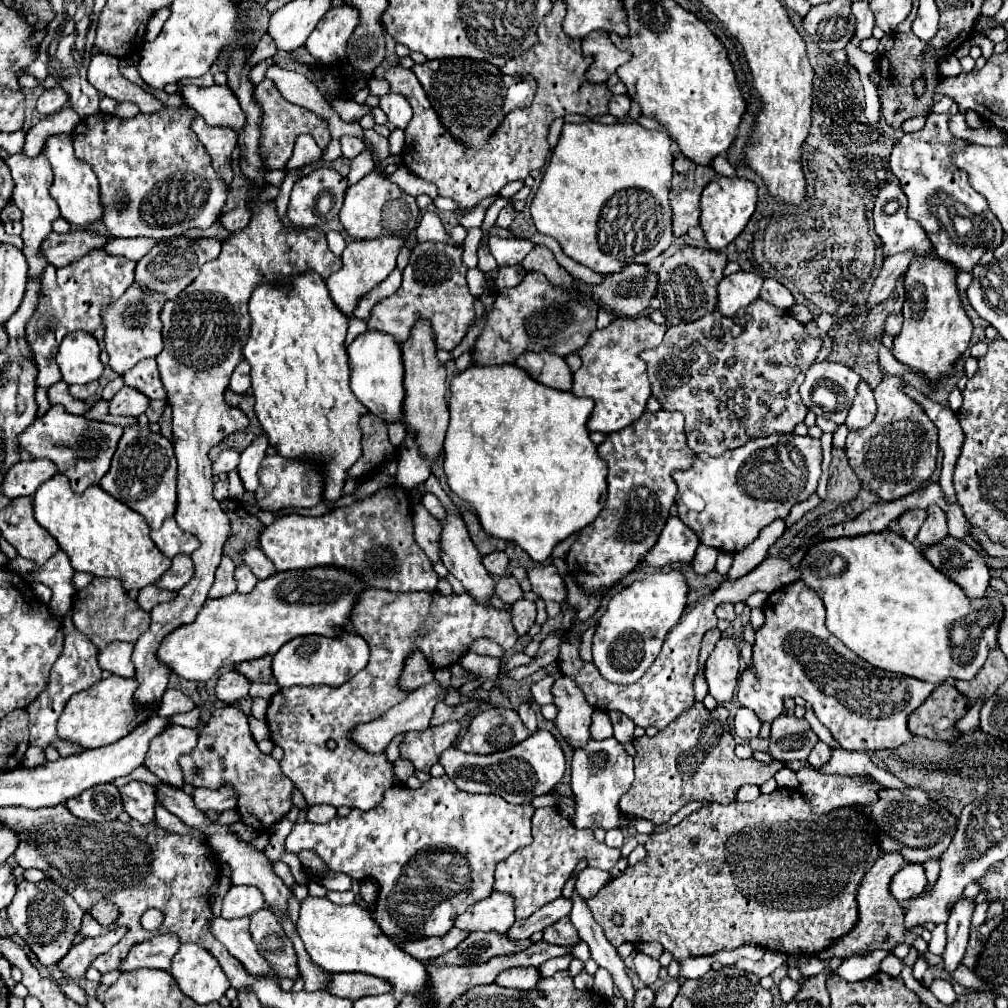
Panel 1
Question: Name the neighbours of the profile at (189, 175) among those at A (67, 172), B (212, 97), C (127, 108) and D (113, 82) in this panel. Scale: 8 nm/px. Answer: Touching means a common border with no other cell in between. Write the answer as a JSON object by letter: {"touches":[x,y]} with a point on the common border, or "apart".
{"A":{"touches":[92,171]},"B":{"touches":[191,107]},"C":{"touches":[125,118]},"D":{"touches":[152,113]}}

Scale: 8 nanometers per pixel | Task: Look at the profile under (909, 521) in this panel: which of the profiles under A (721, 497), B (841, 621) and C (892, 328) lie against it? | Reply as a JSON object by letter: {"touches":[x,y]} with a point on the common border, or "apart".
{"A":"apart","B":{"touches":[907,539]},"C":"apart"}

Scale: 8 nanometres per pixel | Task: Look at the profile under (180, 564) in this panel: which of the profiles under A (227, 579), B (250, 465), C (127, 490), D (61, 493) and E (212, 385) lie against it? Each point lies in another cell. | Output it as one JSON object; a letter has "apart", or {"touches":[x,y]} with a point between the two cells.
{"A":"apart","B":"apart","C":"apart","D":{"touches":[164,572]},"E":{"touches":[192,576]}}

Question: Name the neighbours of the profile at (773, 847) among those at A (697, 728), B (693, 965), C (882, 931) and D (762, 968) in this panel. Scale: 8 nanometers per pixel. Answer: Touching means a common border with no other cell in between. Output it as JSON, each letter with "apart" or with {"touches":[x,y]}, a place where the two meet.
{"A":{"touches":[721,803]},"B":{"touches":[694,956]},"C":{"touches":[856,908]},"D":{"touches":[777,952]}}

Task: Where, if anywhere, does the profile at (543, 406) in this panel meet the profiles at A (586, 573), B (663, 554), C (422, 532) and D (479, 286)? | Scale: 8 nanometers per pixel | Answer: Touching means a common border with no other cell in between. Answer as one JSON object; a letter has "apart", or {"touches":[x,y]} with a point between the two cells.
{"A":{"touches":[607,488]},"B":"apart","C":"apart","D":"apart"}

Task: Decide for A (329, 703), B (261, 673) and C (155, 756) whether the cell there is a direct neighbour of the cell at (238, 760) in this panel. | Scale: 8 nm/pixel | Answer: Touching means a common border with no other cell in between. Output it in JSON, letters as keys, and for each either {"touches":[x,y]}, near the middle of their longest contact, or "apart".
{"A":{"touches":[286,775]},"B":"apart","C":{"touches":[183,755]}}

